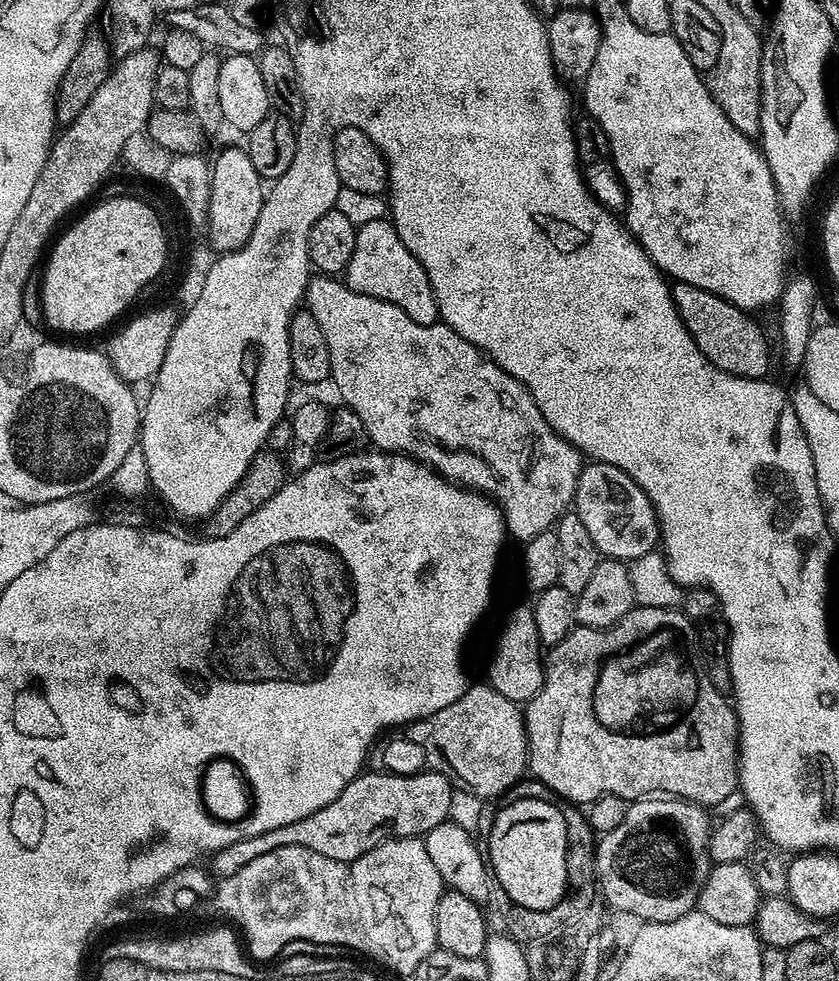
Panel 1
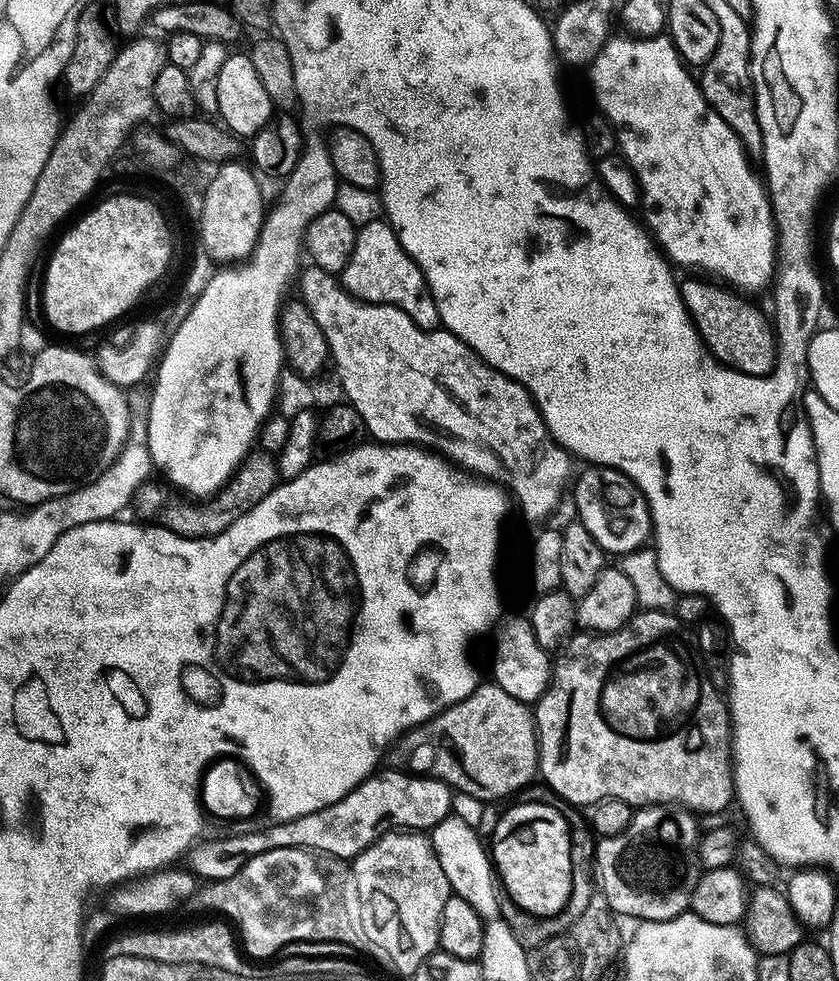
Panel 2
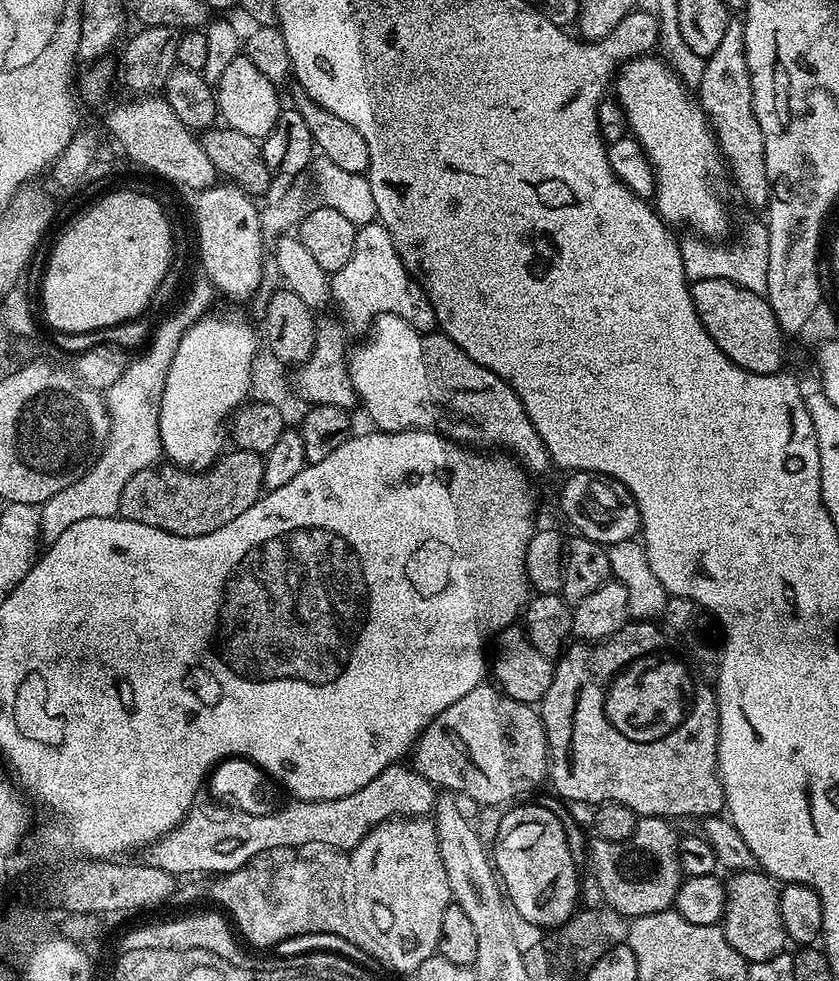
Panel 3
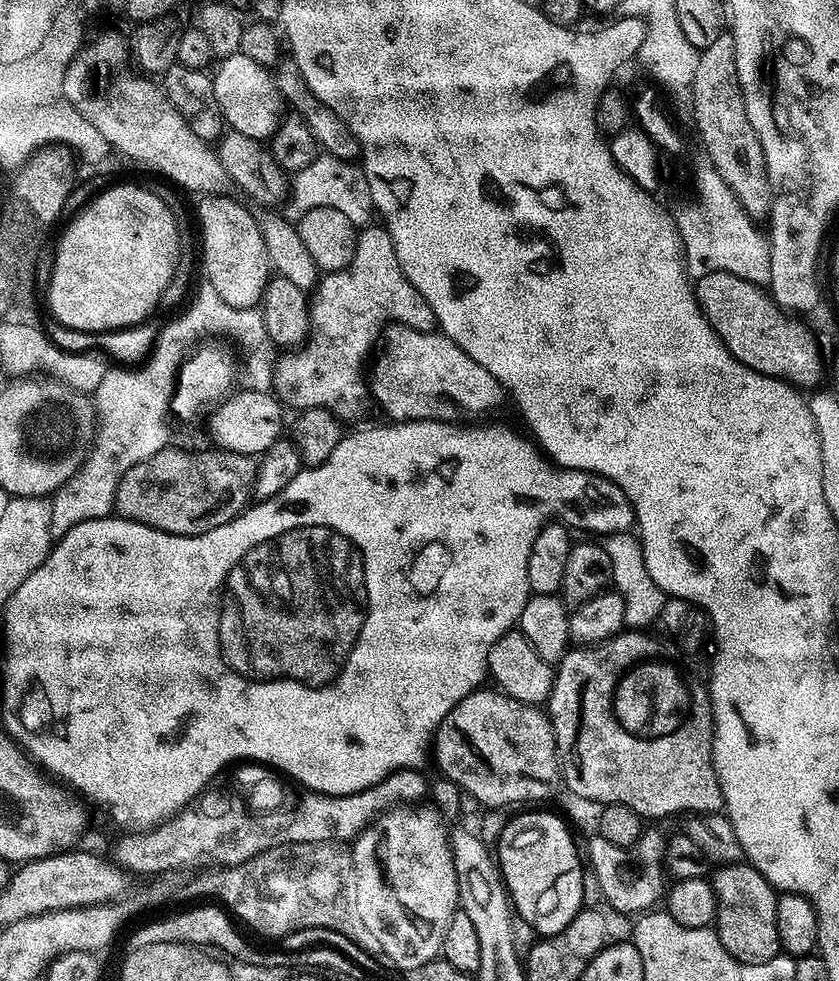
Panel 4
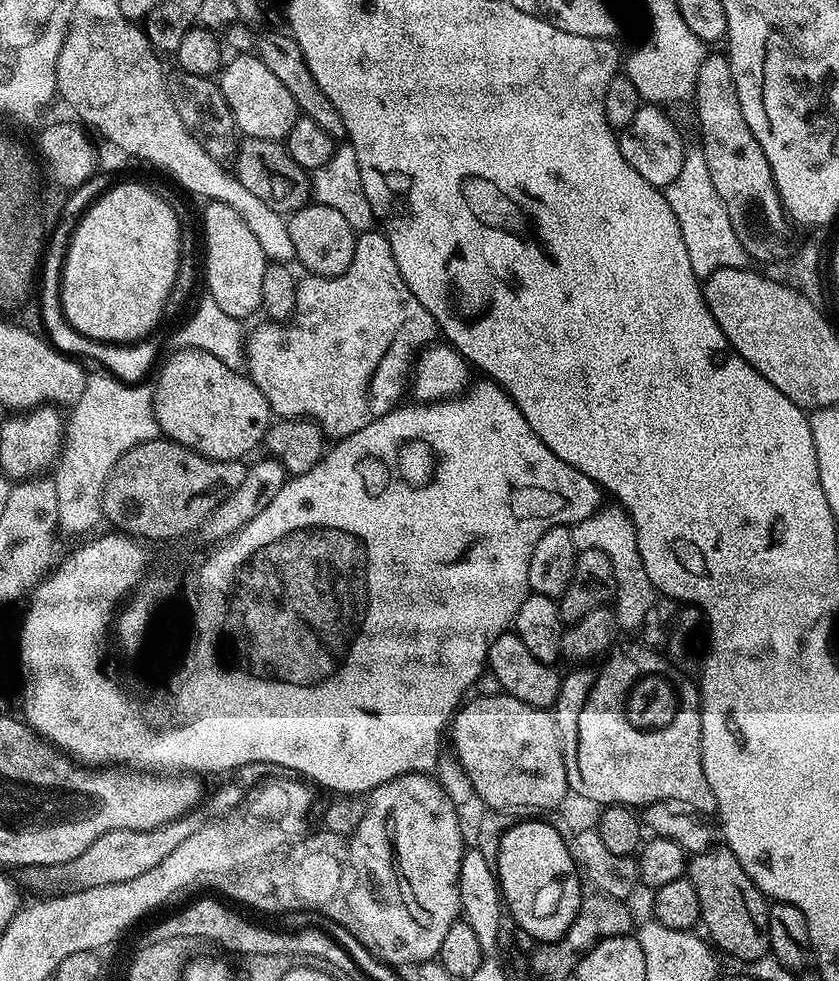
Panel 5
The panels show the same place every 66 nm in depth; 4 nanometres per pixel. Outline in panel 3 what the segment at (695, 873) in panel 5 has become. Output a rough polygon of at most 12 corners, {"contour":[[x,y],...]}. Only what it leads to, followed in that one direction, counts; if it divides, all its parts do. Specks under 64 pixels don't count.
{"contour":[[760,870],[723,881],[722,931],[748,964],[785,951],[780,893]]}

